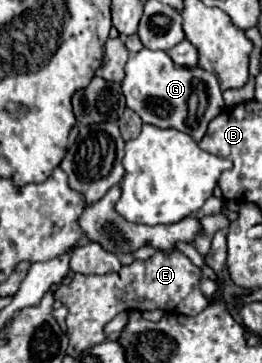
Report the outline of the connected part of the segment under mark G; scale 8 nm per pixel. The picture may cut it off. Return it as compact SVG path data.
M142 48L126 62L126 78L122 80L122 92L126 106L136 112L144 124L158 128L174 128L190 134L196 142L202 140L212 118L224 110L222 90L218 78L200 66L184 68L176 66L172 58L162 50Z

